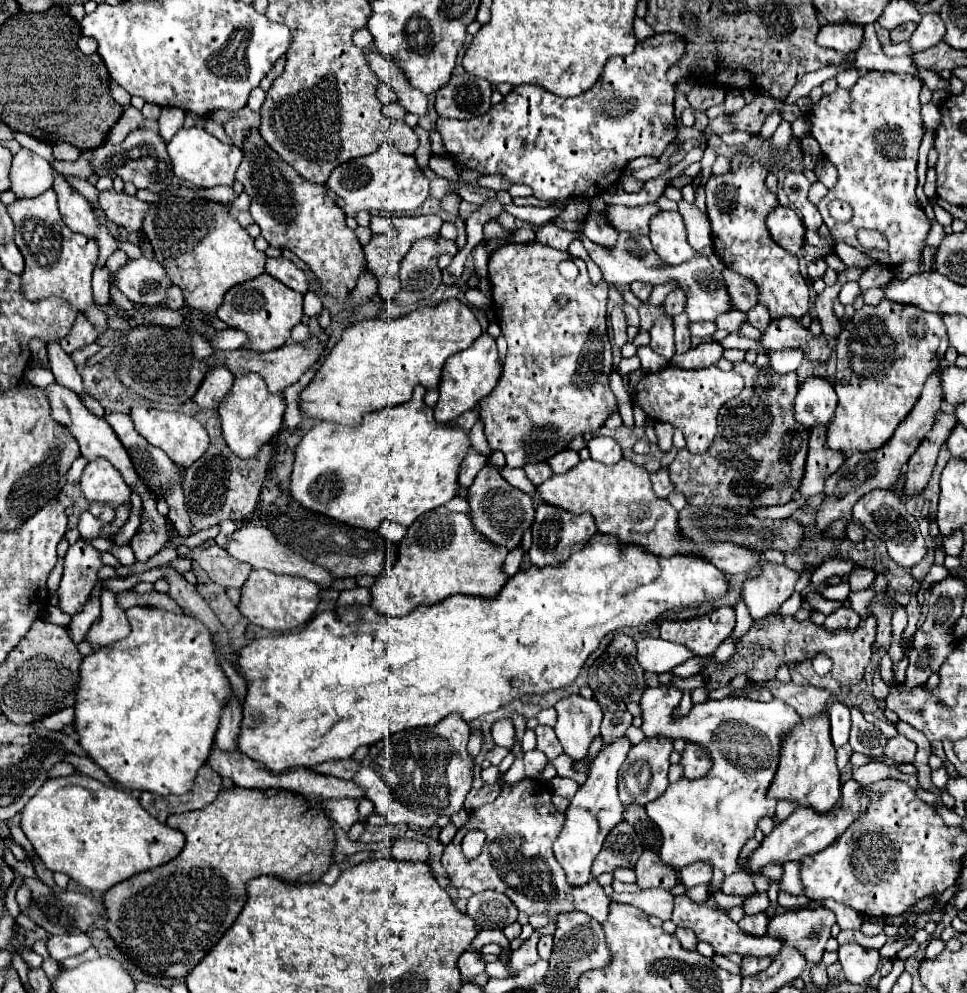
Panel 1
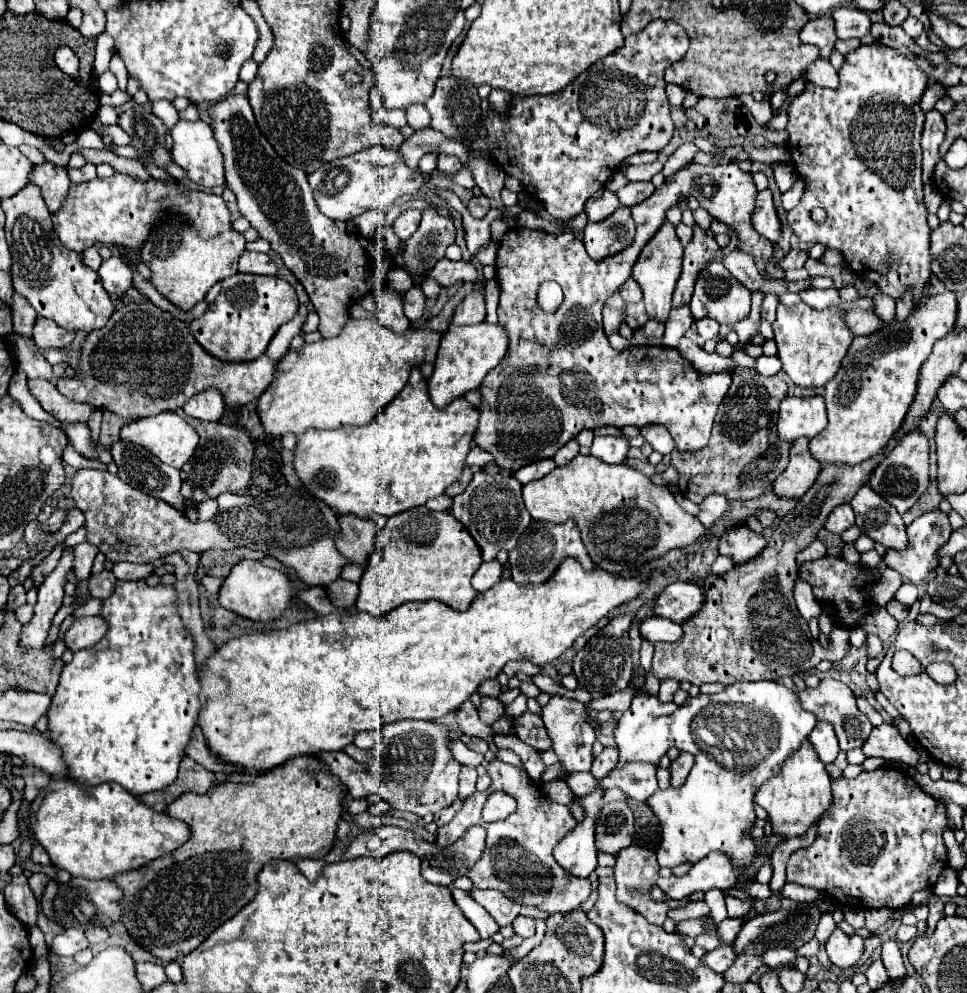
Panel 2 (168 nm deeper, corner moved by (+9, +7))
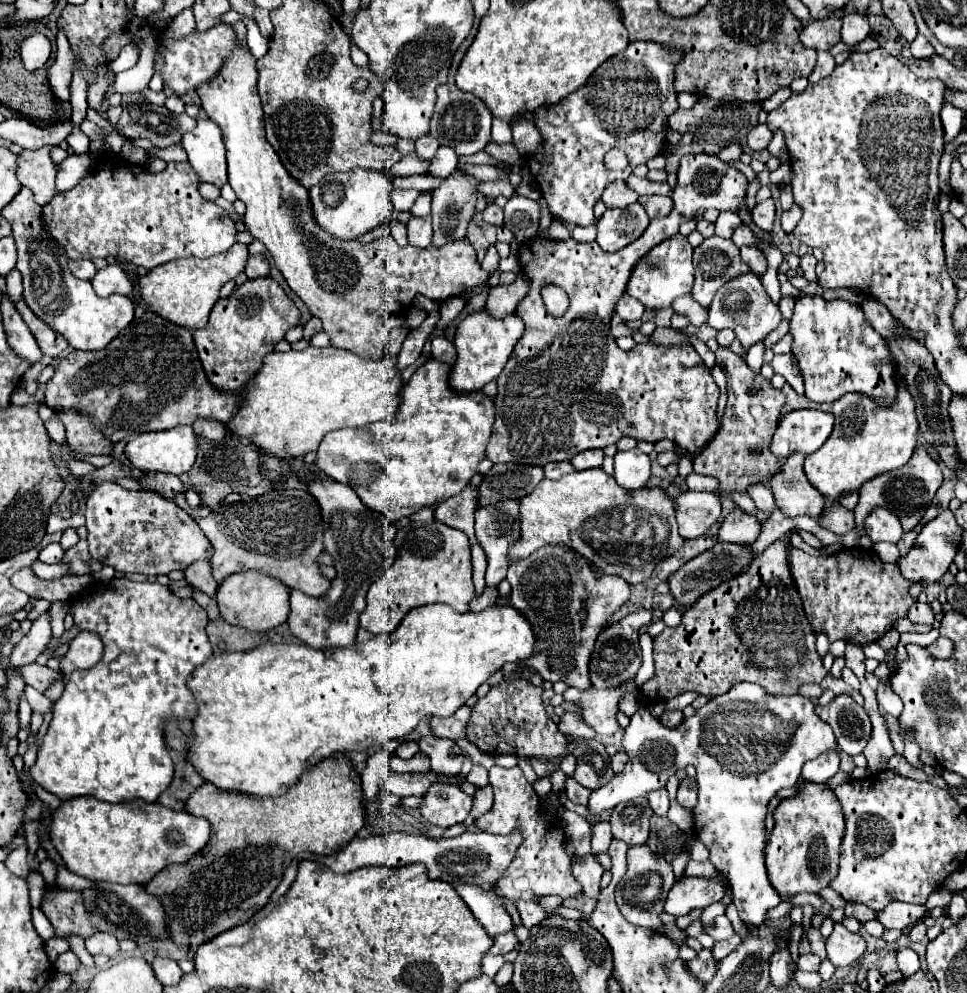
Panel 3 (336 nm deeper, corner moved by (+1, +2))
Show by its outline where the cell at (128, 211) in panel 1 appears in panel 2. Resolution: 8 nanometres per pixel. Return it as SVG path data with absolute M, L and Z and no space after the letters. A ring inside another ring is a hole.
M118 172L110 178L94 178L72 186L68 204L64 204L60 212L52 214L52 222L62 244L76 252L84 252L96 242L140 248L150 228L164 212L178 212L184 220L190 220L200 236L216 236L232 228L230 212L222 196L202 190L184 190L182 186L176 186L176 180L172 180L172 184L160 180L138 182L132 176Z

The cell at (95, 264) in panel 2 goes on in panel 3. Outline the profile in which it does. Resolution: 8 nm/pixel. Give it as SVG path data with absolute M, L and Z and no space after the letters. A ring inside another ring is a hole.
M70 259L68 261L68 269L72 271L72 275L74 277L78 277L78 279L92 279L94 277L94 273L96 273L96 267L94 267L94 263L92 261L84 261L84 259Z

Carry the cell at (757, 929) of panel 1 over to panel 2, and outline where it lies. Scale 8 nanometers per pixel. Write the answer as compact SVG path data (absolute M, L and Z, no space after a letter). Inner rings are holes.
M726 918L726 920L722 920L720 924L718 924L718 928L720 928L720 940L724 942L724 944L732 944L734 940L736 940L736 934L740 932L740 928L742 928L742 920L740 918Z

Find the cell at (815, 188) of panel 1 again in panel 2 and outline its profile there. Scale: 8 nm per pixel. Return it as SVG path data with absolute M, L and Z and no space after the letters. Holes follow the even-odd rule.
M798 178L798 180L794 182L794 186L792 186L788 192L782 194L782 204L784 204L786 210L792 210L792 208L800 202L800 198L802 198L802 190L804 190L804 182Z

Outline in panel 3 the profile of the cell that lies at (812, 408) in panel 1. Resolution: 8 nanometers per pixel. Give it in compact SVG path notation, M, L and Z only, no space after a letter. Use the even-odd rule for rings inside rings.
M800 409L784 415L778 423L778 429L772 437L772 453L778 459L786 459L790 453L814 453L820 449L830 437L834 427L834 415L816 411L816 409Z

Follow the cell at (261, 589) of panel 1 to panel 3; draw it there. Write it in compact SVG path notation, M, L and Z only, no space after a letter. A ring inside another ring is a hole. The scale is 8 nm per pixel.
M242 571L242 573L230 575L228 579L224 579L218 585L214 599L218 601L224 621L228 621L230 625L244 627L248 631L256 631L256 633L268 631L268 629L274 629L274 627L286 623L288 613L290 613L288 589L284 585L280 585L280 581L272 581L270 577L264 577L262 573Z

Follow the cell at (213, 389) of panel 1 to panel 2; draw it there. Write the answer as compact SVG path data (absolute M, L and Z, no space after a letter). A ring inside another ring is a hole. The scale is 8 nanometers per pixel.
M206 388L204 392L198 392L196 396L192 396L182 408L192 418L206 420L206 422L218 422L226 410L226 404L224 404L224 396L220 390Z

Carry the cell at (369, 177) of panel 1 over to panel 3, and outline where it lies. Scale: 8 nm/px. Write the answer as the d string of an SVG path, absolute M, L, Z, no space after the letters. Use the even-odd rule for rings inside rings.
M350 169L344 173L330 173L324 181L310 189L312 215L316 223L330 233L334 239L352 241L360 235L372 231L376 225L384 223L392 215L392 181L394 177L386 177L380 171L366 169Z

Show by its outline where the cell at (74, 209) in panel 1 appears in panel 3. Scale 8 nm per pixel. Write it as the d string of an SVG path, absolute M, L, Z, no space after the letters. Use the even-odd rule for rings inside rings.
M42 147L36 151L22 151L16 161L16 179L22 187L28 187L34 193L38 205L46 205L54 195L54 177L56 165L50 159L50 147Z

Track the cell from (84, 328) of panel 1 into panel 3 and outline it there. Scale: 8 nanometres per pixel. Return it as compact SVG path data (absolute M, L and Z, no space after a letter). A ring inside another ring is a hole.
M20 299L20 301L16 303L16 309L20 311L22 319L26 321L30 333L34 335L34 339L36 339L36 343L38 343L38 347L42 349L44 355L58 357L60 353L64 353L64 351L68 349L68 343L64 341L64 337L52 333L52 329L48 329L48 325L44 325L44 321L40 321L40 319L28 309L28 305L26 305L24 299Z

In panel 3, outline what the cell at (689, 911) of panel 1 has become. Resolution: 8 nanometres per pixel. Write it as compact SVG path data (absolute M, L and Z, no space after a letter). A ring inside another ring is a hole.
M806 953L806 955L800 955L798 961L796 961L796 967L802 969L802 971L818 971L820 967L820 955L814 955L814 953Z

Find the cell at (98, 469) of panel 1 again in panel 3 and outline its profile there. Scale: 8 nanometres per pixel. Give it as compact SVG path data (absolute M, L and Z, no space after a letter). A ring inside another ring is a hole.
M100 483L86 499L86 529L92 559L120 573L168 575L198 559L212 557L212 545L198 523L174 501L152 491L126 491L118 483Z

